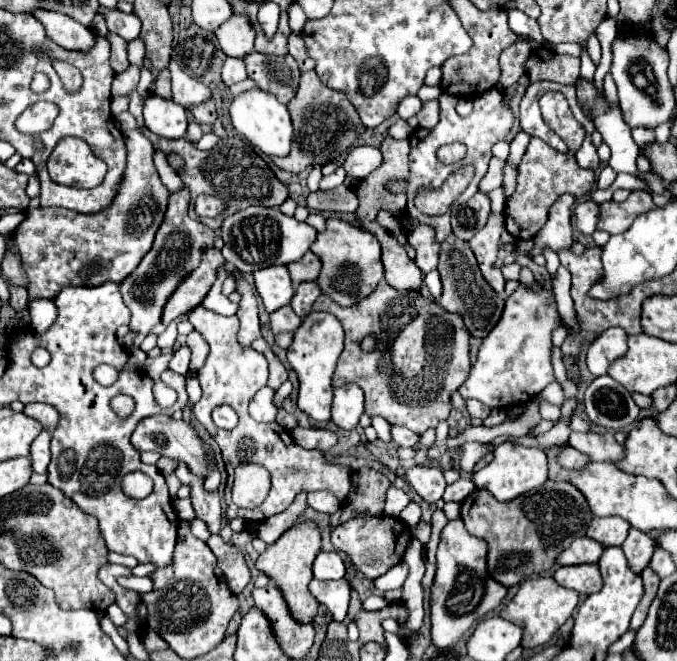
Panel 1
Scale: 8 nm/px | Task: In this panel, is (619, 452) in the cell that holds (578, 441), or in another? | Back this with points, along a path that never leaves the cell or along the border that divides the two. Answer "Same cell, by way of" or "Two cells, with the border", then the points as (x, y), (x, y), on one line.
Same cell, by way of (594, 449)

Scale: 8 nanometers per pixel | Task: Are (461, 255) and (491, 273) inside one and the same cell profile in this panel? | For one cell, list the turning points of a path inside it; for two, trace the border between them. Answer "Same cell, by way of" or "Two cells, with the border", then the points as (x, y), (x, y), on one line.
Two cells, with the border (469, 242), (471, 250), (476, 255), (476, 261), (483, 278), (498, 295), (503, 296)

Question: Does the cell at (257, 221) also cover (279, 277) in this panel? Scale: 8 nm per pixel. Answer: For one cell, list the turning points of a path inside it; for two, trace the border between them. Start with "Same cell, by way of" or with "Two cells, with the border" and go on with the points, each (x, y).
Two cells, with the border (250, 275), (254, 271), (260, 270), (261, 268), (268, 268), (269, 266), (274, 265), (286, 265)

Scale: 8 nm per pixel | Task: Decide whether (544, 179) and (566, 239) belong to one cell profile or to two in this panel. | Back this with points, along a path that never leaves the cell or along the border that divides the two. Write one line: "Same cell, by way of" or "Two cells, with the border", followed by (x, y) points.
Two cells, with the border (533, 239), (541, 231), (541, 228), (544, 228), (548, 220), (549, 210), (559, 196), (569, 193), (577, 200)

